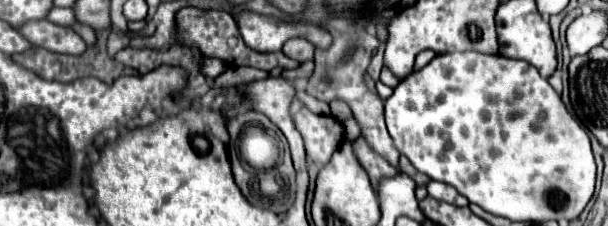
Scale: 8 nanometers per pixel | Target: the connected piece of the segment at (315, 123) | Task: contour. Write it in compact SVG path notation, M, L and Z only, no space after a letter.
M303 107L294 117L296 129L304 139L308 157L318 165L326 165L330 161L330 155L336 151L336 147L342 141L344 129L334 117L324 117L324 121Z

